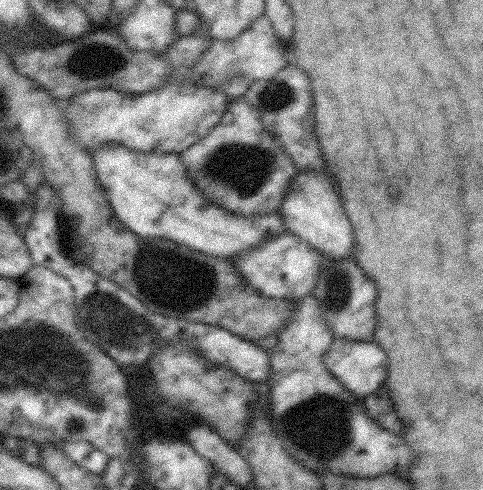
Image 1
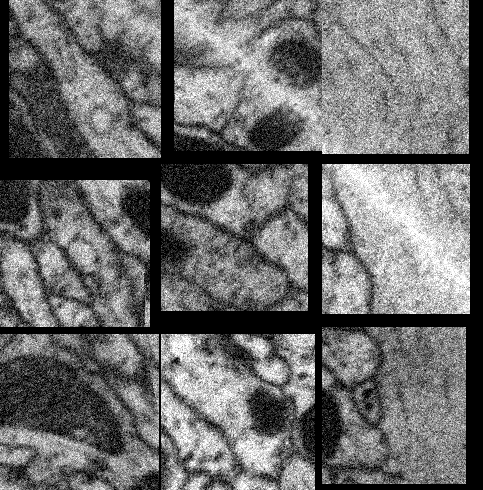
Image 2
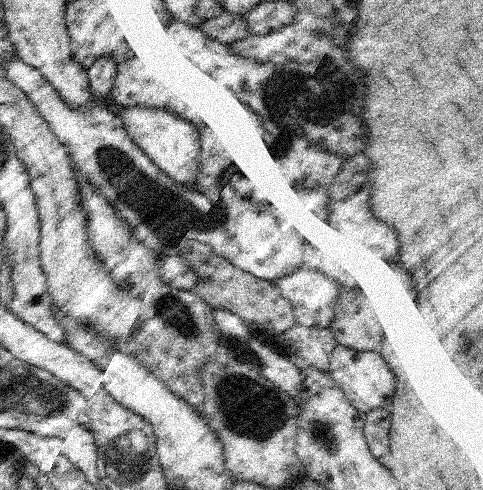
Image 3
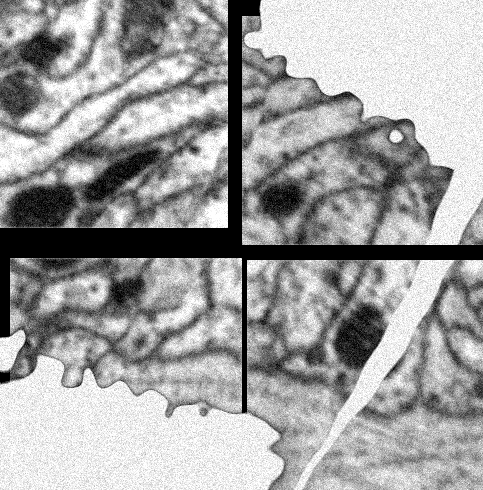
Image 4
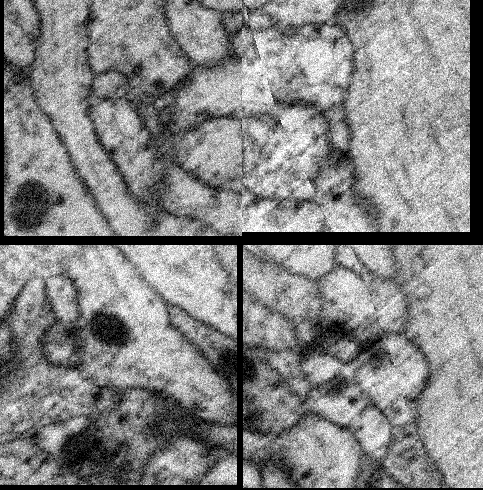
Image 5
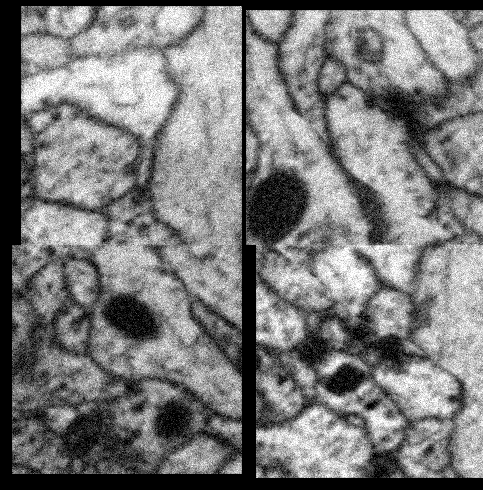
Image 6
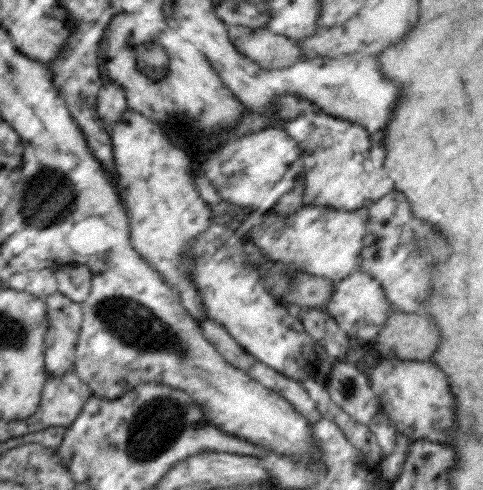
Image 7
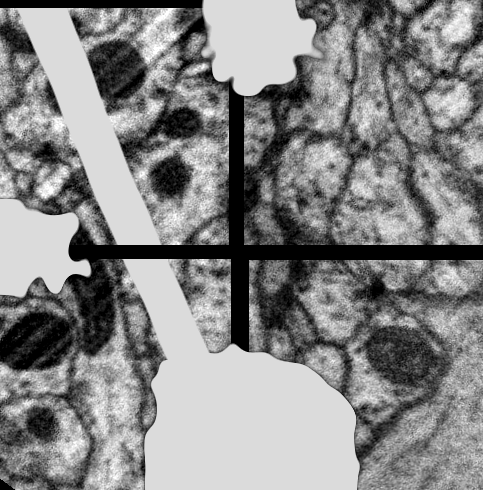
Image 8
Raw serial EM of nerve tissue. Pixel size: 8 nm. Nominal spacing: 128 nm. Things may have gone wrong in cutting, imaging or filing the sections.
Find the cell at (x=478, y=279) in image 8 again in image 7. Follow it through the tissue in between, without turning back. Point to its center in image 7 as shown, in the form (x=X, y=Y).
(x=348, y=87)

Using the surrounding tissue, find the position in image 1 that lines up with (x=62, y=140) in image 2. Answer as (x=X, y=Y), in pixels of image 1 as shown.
(x=41, y=132)

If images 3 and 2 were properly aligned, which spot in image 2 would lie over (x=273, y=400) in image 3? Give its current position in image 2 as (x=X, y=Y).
(x=279, y=404)

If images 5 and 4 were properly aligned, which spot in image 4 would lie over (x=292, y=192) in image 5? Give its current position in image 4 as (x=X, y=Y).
(x=279, y=302)

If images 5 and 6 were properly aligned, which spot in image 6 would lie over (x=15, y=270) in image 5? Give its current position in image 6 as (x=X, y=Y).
(x=36, y=248)

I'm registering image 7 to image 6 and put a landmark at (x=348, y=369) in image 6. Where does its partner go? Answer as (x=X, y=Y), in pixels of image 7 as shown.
(x=347, y=378)

